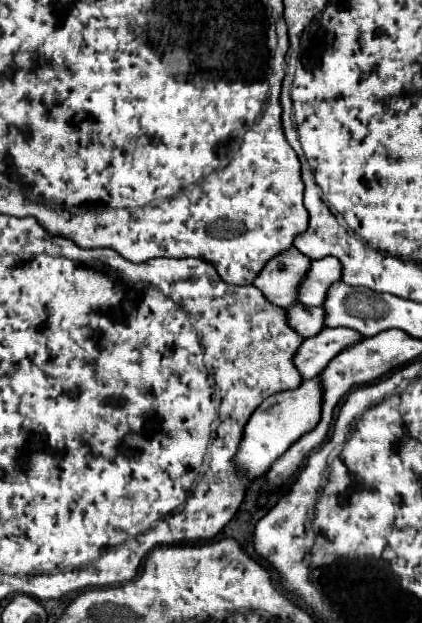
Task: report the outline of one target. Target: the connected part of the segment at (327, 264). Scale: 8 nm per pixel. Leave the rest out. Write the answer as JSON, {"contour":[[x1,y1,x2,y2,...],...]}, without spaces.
{"contour":[[323,257,319,261,311,261,303,283,299,283,297,301,303,305,323,305,327,289,335,281,341,281,339,259]]}

